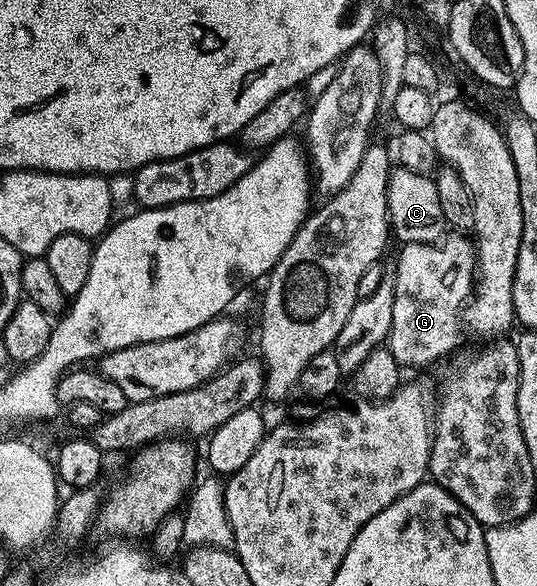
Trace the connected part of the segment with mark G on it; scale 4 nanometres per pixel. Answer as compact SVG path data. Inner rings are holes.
M455 232L434 243L409 243L402 247L399 259L395 262L395 295L393 296L393 324L387 334L387 349L393 352L393 360L401 368L407 366L429 366L438 358L443 358L459 342L461 315L473 294L477 250L470 237Z

